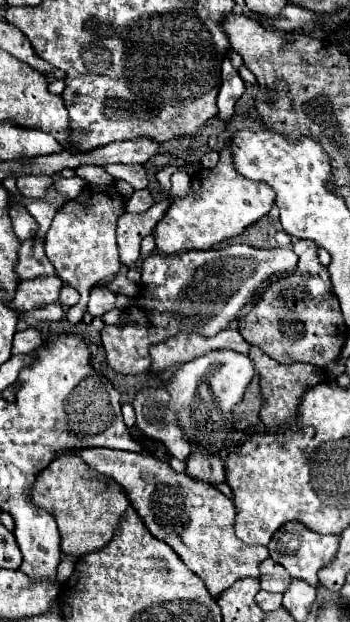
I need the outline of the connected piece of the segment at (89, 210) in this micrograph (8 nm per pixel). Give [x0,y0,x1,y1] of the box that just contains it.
[45,181,125,324]

